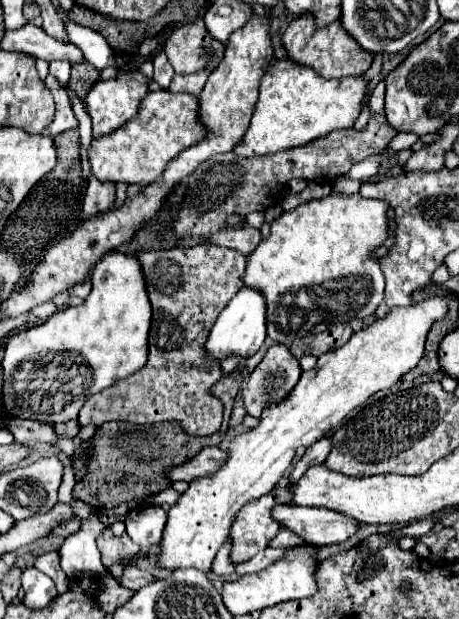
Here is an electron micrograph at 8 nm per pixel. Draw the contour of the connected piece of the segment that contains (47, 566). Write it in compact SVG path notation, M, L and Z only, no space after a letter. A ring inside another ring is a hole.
M52 550L52 552L46 552L42 554L36 562L34 562L34 568L48 574L54 582L56 582L56 588L58 588L58 594L62 594L64 590L68 590L68 576L66 572L60 568L60 552L58 550Z

